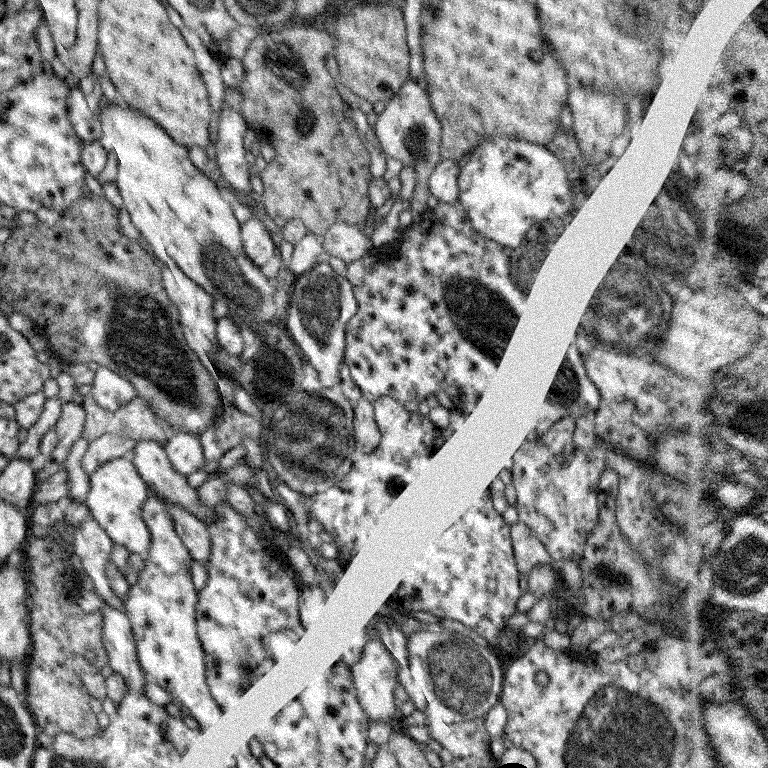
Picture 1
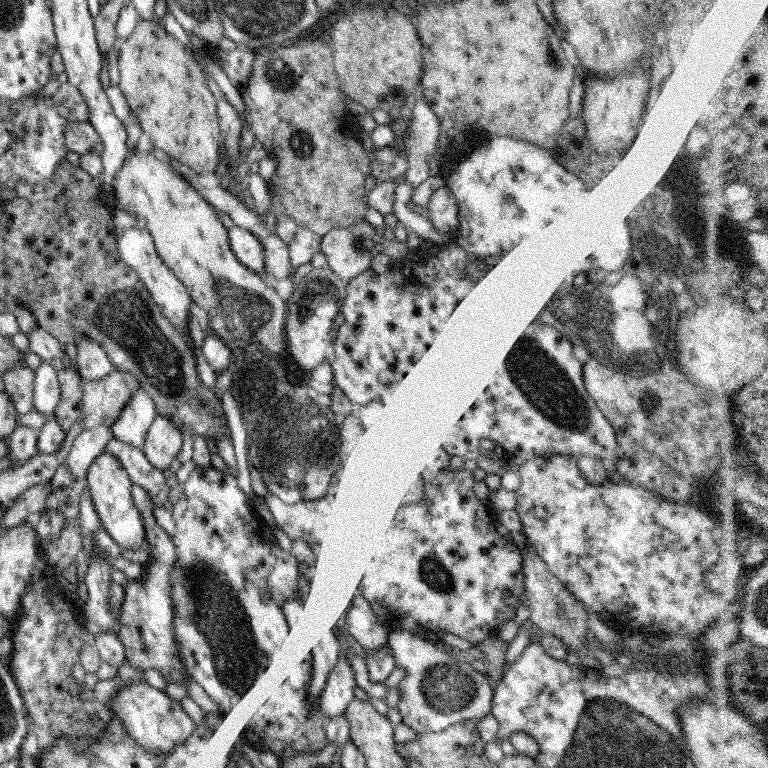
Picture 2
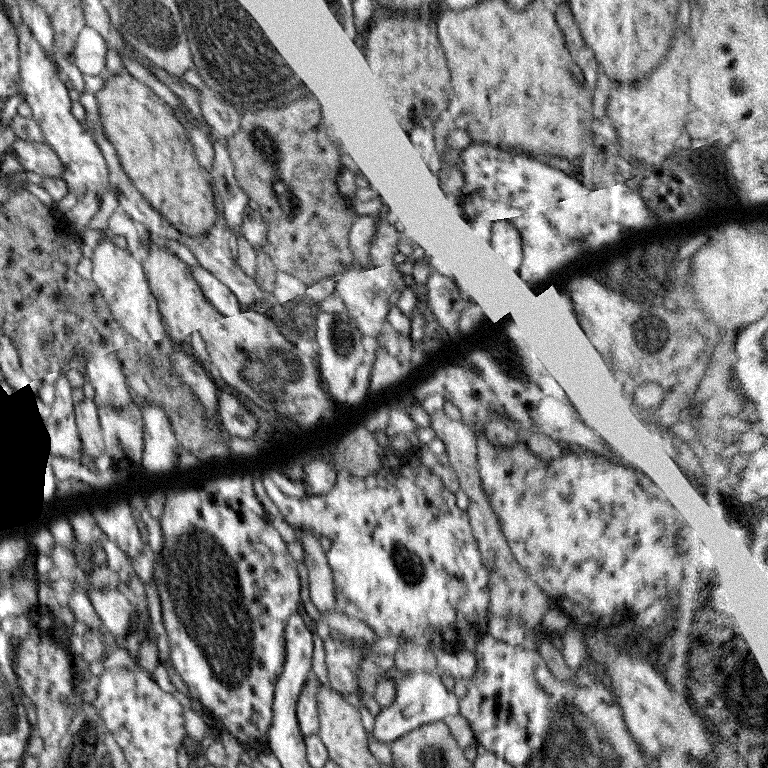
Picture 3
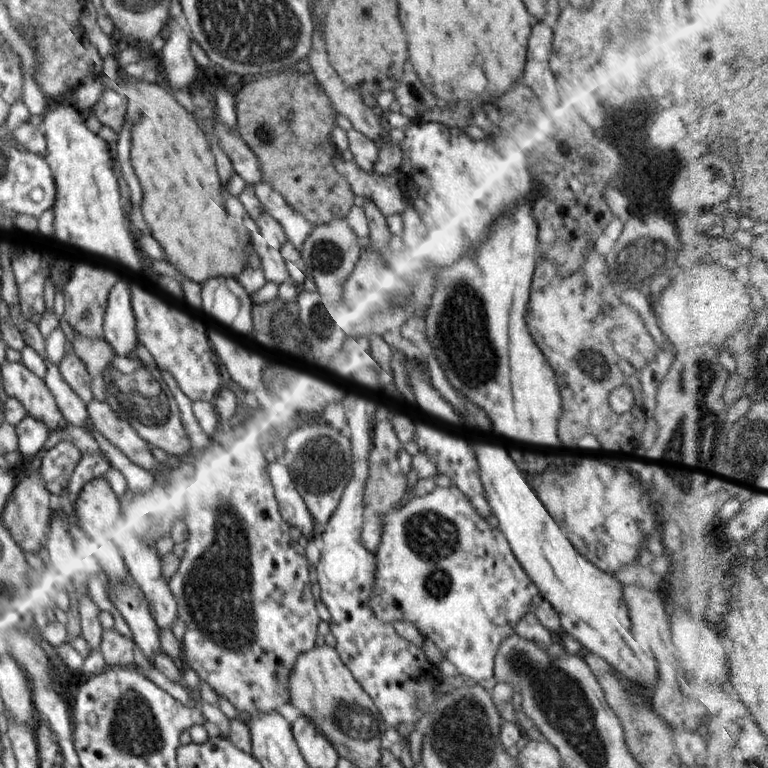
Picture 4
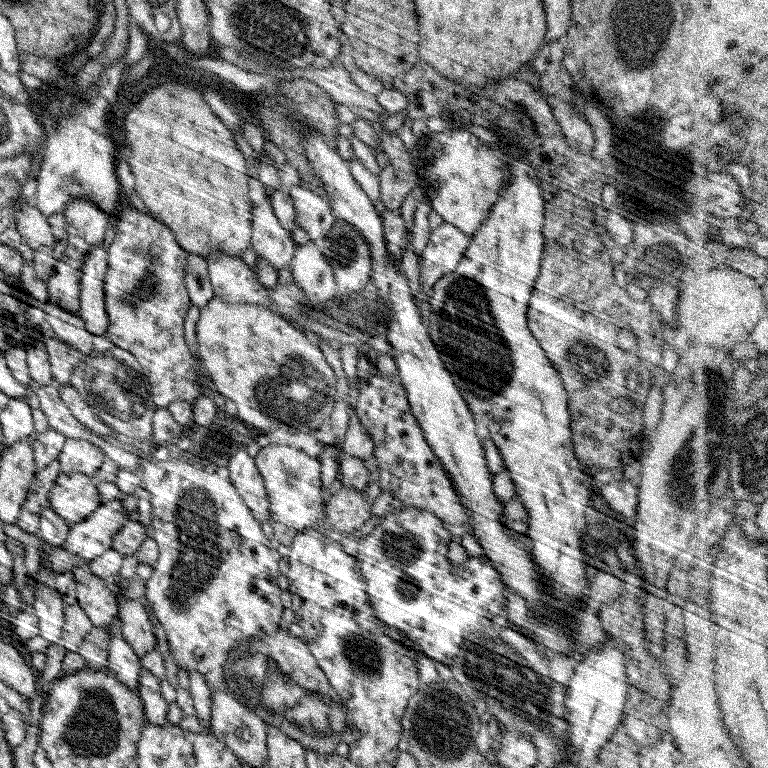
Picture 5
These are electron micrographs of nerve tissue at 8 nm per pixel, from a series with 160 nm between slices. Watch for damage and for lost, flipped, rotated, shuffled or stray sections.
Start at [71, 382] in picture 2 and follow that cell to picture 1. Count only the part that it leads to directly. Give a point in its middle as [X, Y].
[70, 425]

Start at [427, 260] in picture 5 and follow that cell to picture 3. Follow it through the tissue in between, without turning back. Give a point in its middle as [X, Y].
[506, 249]

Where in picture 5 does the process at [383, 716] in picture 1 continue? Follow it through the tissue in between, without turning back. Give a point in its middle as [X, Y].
[287, 758]

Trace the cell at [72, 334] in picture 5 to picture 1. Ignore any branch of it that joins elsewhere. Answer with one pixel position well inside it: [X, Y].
[136, 421]

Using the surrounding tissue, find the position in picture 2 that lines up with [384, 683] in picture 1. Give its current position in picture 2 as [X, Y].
[362, 658]

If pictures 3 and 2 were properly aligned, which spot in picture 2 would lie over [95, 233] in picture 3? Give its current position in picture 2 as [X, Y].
[106, 196]

